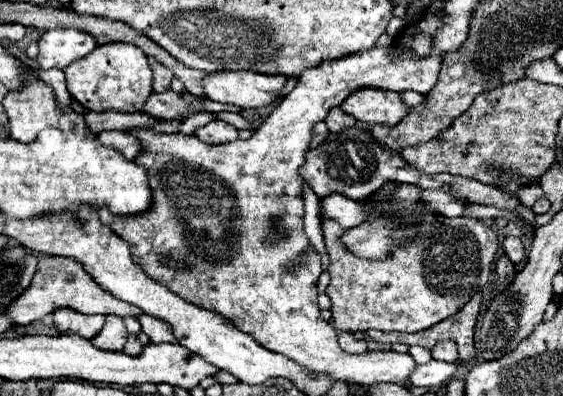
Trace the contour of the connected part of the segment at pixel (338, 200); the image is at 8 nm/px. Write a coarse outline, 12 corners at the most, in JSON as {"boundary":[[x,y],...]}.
{"boundary":[[341,193],[321,201],[321,213],[345,229],[361,225],[369,203]]}

